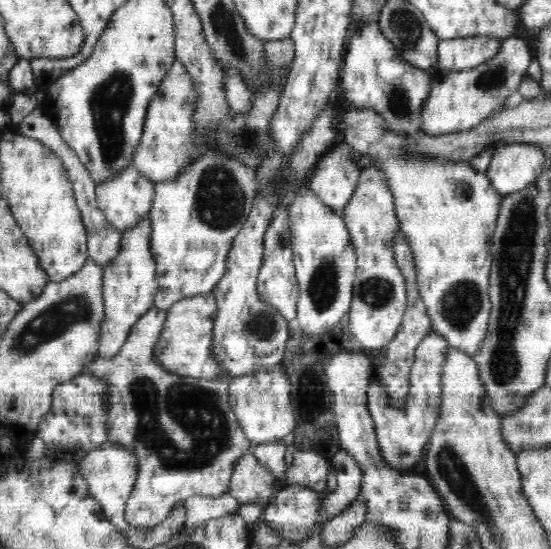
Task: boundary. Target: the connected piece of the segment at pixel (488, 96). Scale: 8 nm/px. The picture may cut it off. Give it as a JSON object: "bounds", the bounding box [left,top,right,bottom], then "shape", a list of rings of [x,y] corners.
{"bounds":[422,37,532,135],"shape":[[[506,37],[494,58],[471,69],[430,71],[432,90],[422,108],[422,134],[439,135],[467,131],[504,106],[508,96],[519,90],[519,84],[532,62],[532,52],[522,38]]]}

